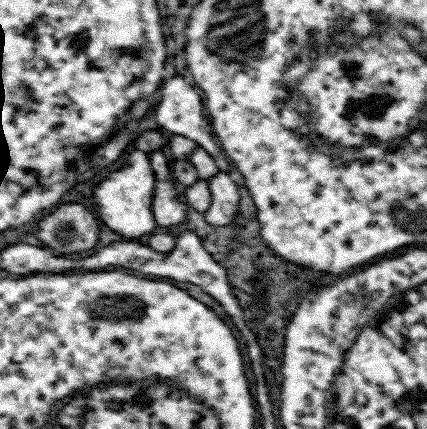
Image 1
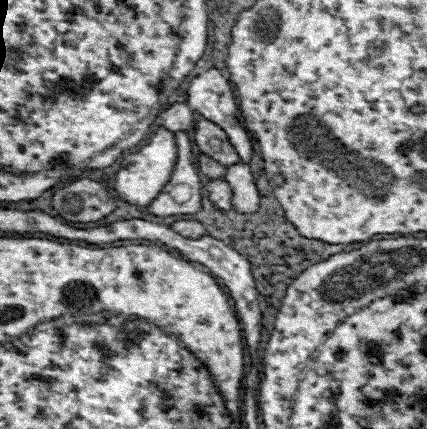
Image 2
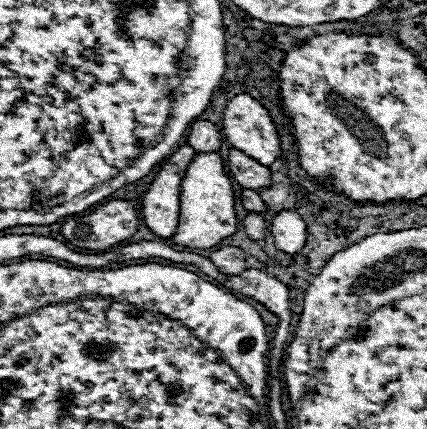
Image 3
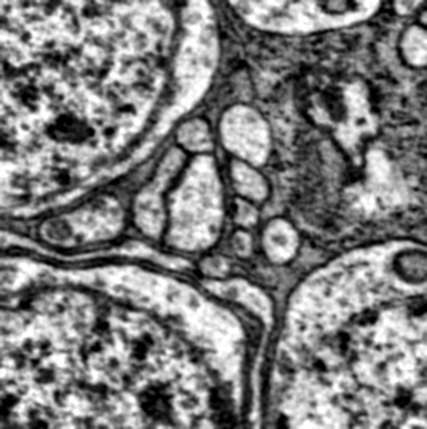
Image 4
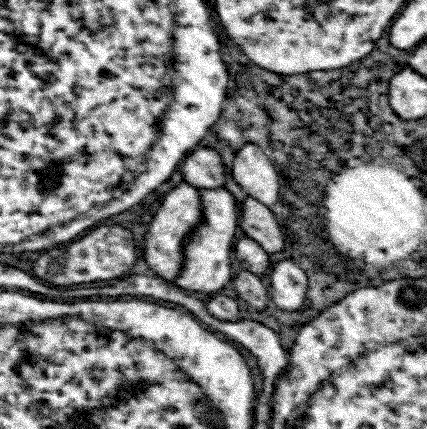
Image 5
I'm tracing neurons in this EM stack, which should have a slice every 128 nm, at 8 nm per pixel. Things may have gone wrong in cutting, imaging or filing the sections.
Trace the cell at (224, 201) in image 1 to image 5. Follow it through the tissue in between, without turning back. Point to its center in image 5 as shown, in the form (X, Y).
(290, 284)

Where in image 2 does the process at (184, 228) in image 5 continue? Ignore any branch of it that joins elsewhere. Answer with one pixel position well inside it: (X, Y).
(143, 175)

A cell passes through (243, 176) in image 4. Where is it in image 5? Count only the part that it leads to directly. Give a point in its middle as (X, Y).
(259, 224)

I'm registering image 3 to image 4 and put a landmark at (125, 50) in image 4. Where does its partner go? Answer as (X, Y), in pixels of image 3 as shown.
(140, 53)

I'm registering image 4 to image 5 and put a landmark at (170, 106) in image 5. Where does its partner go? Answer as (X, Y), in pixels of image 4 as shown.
(171, 73)

